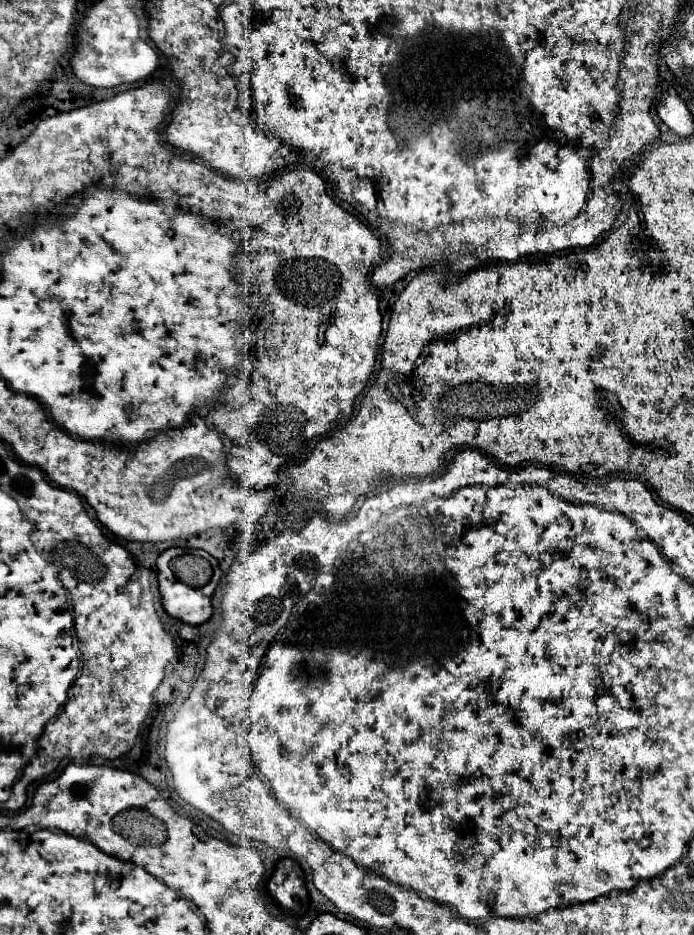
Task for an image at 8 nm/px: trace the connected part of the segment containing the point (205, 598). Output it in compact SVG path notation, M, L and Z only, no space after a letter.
M177 547L167 549L159 557L159 591L163 607L171 617L187 625L201 625L211 617L211 599L203 589L193 589L173 577L173 571L169 569L173 555L179 555Z

